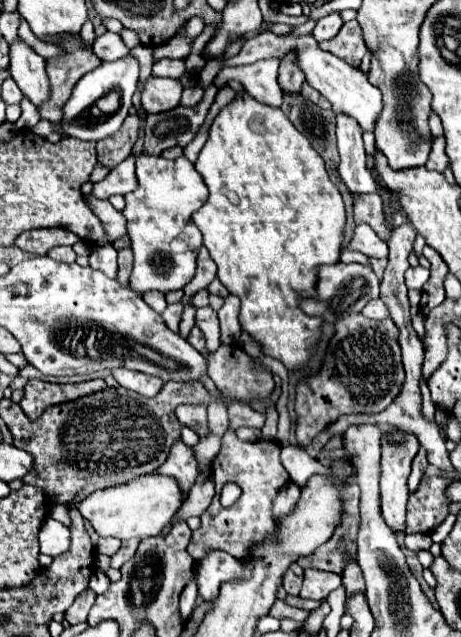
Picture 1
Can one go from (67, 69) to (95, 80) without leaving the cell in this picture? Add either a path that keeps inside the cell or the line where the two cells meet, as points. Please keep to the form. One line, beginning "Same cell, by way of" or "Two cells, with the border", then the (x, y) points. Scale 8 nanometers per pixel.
Two cells, with the border (41, 118), (51, 122), (60, 122), (63, 115), (62, 109), (65, 102), (70, 98), (76, 83), (86, 73), (97, 69), (101, 62)

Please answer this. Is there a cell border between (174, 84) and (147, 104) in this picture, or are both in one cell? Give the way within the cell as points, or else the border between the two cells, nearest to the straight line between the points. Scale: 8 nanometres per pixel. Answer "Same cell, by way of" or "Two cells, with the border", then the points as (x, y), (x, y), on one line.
Same cell, by way of (156, 91)

